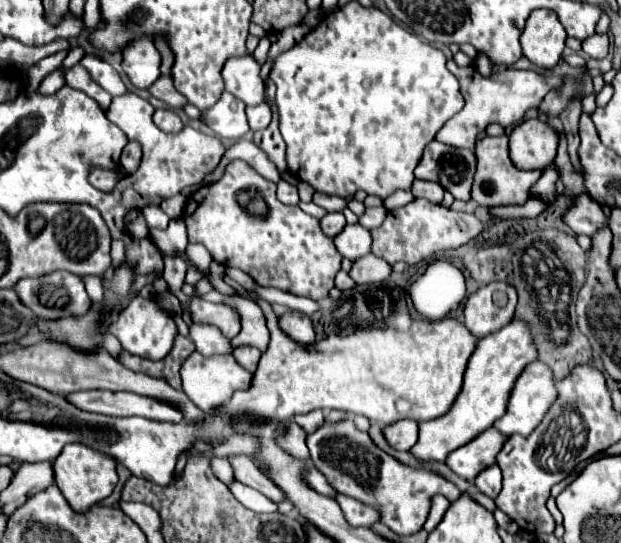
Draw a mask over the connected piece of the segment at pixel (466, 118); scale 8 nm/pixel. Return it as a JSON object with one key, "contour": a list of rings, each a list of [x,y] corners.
{"contour":[[[447,61],[447,69],[459,79],[461,85],[461,95],[465,99],[465,107],[451,117],[441,131],[435,135],[437,141],[443,141],[445,145],[461,147],[461,149],[474,149],[477,141],[477,135],[485,131],[489,123],[499,123],[503,127],[513,125],[525,117],[525,113],[531,107],[539,107],[543,95],[551,91],[553,87],[559,87],[563,83],[561,77],[545,77],[535,71],[513,71],[507,69],[503,73],[493,73],[489,79],[481,77],[475,67],[457,67],[455,61]]]}

